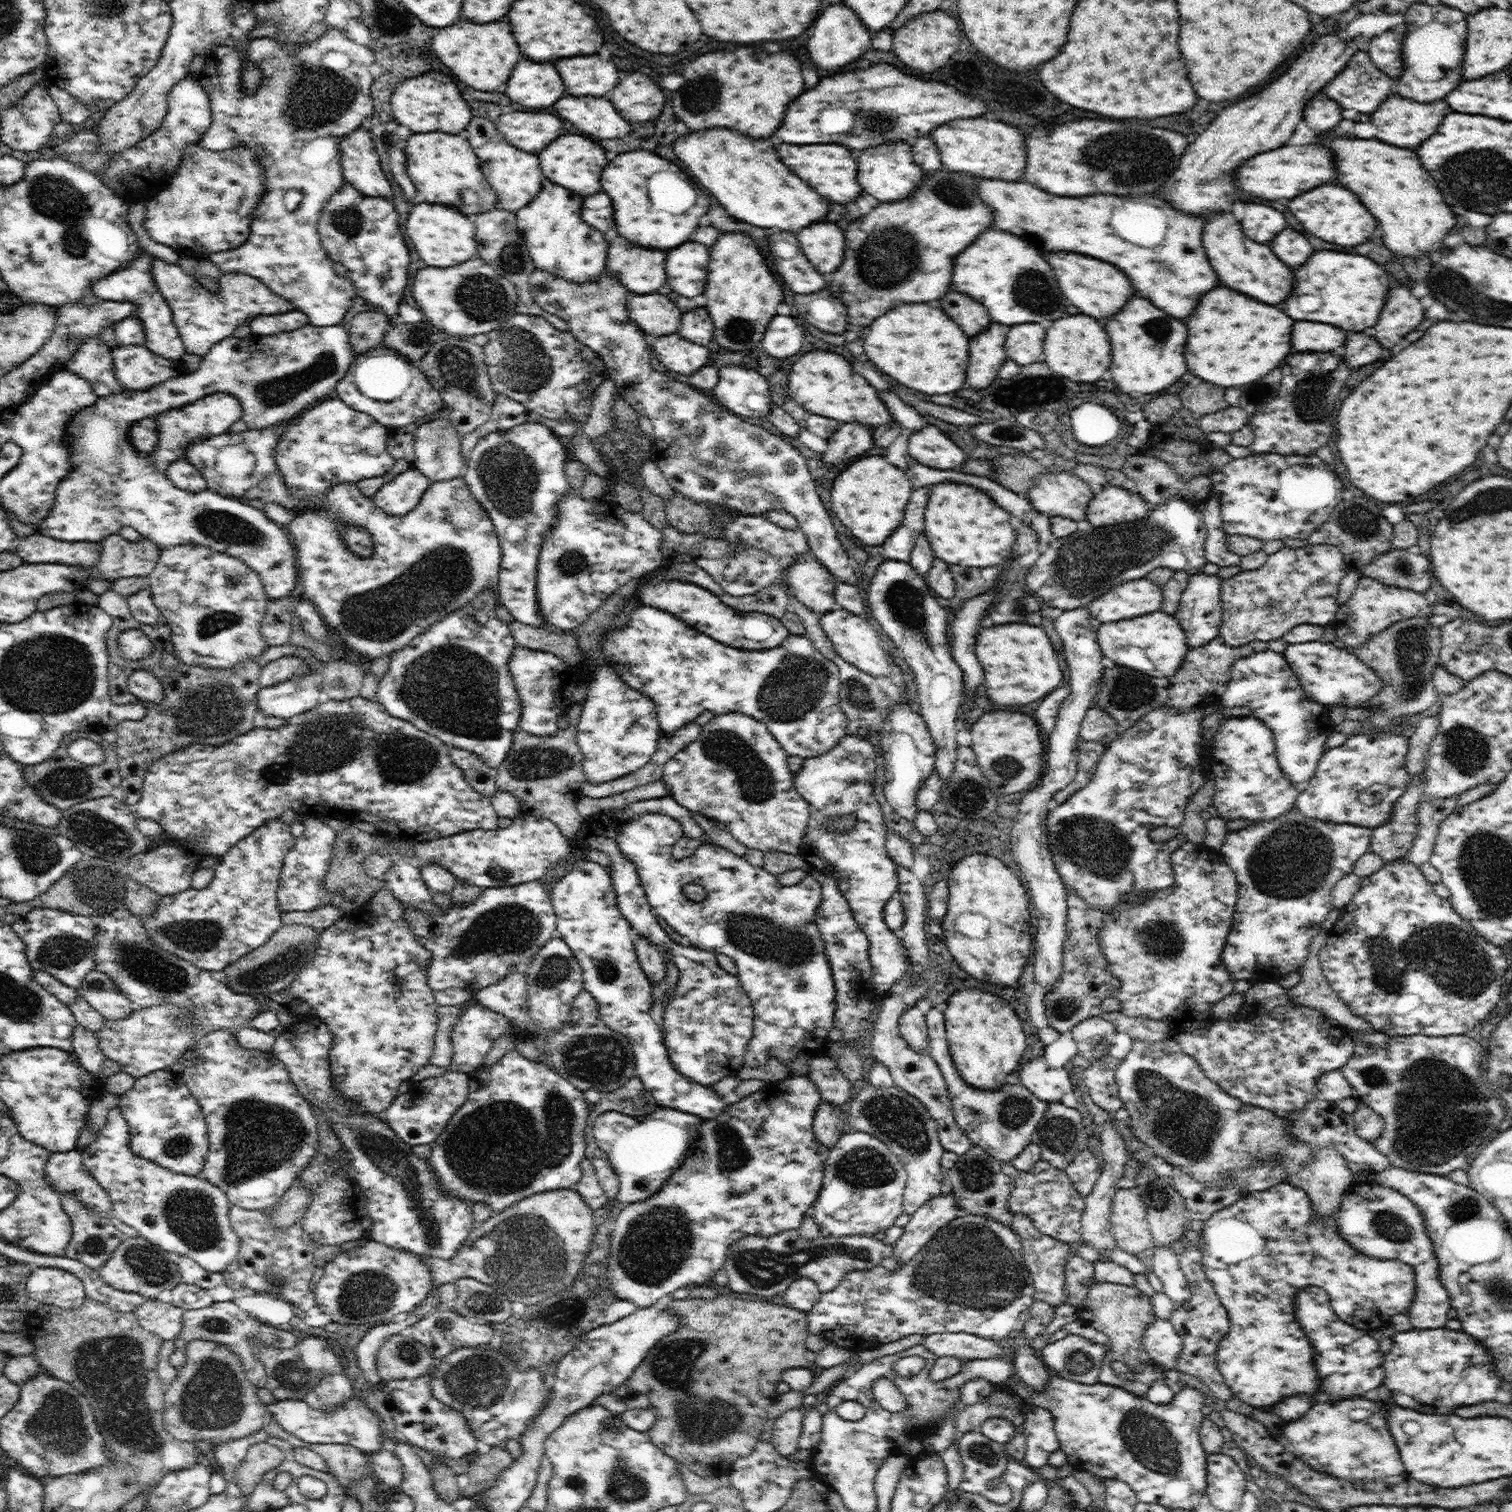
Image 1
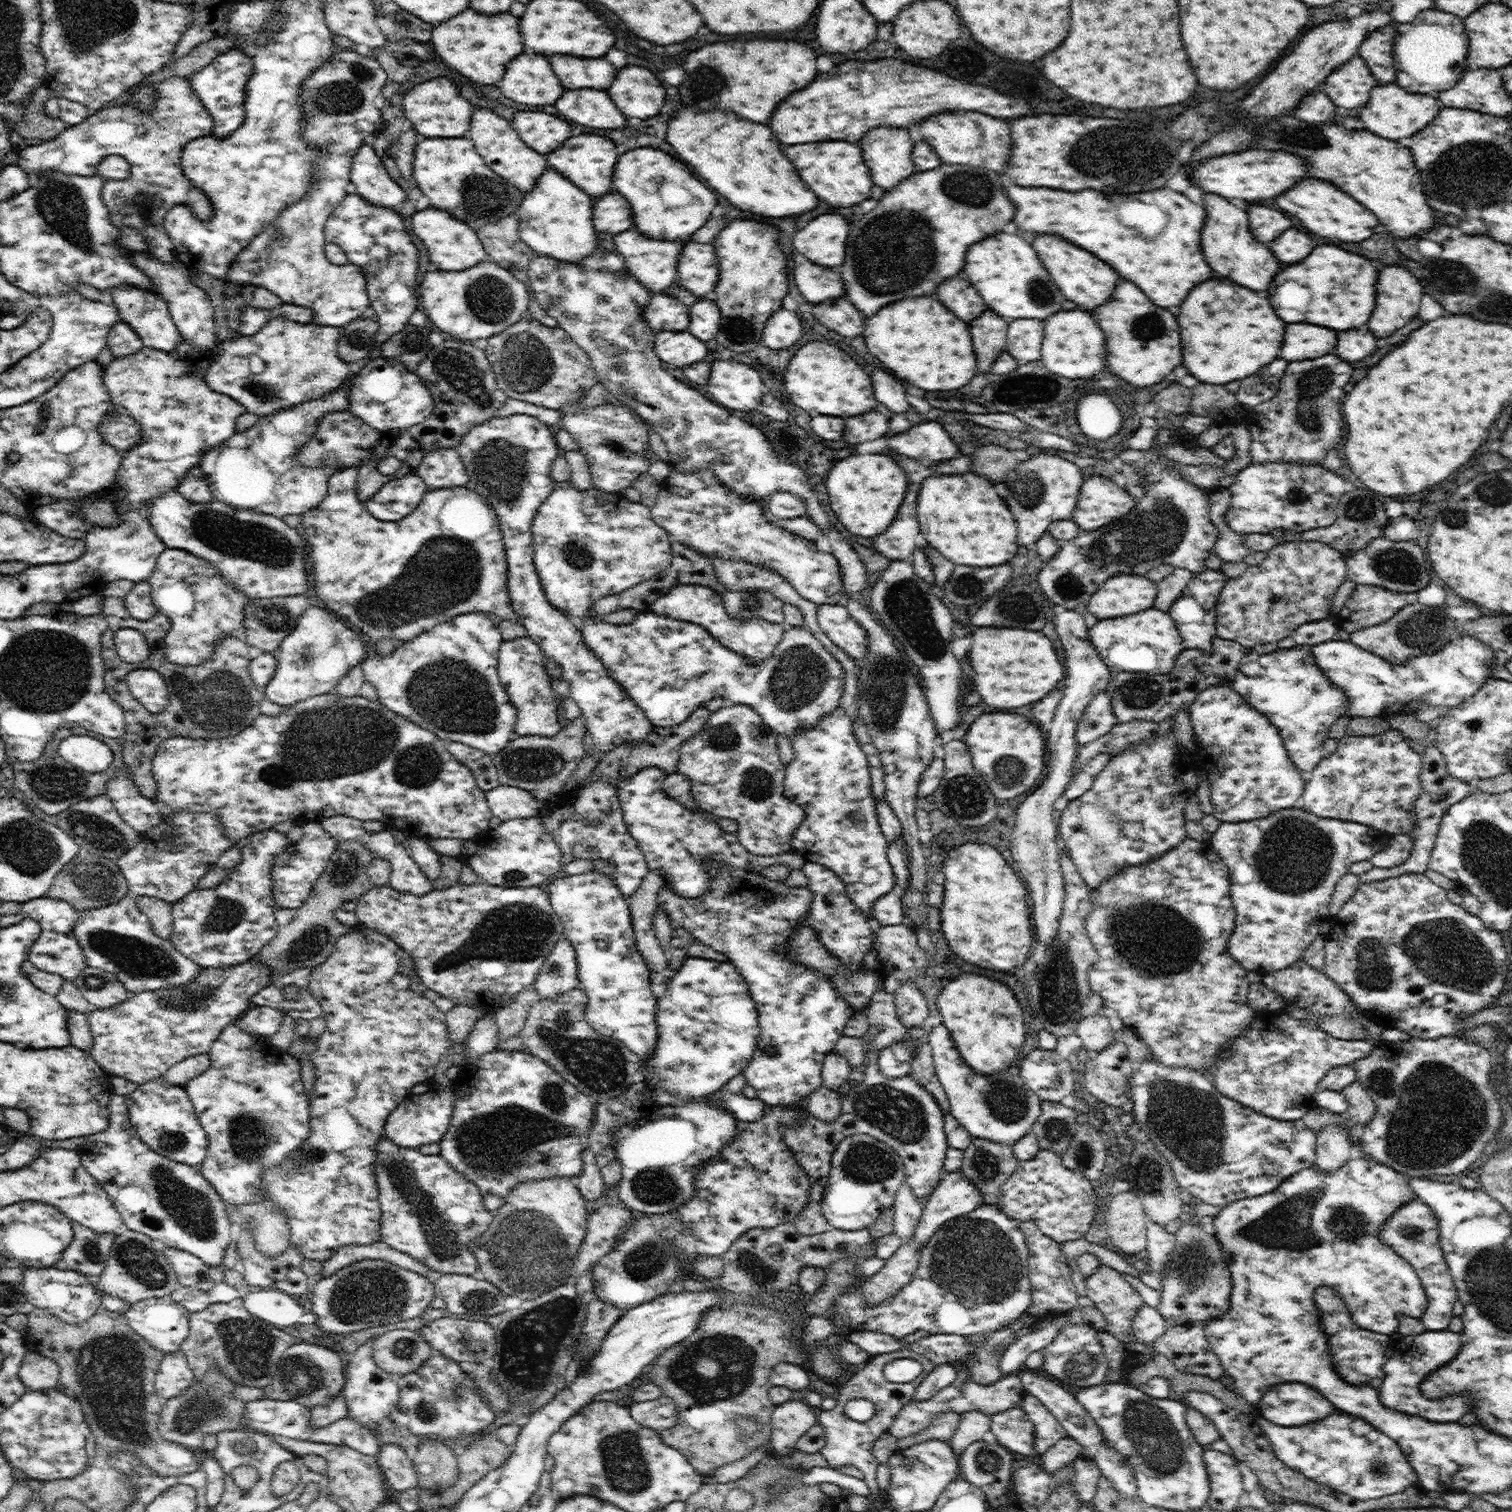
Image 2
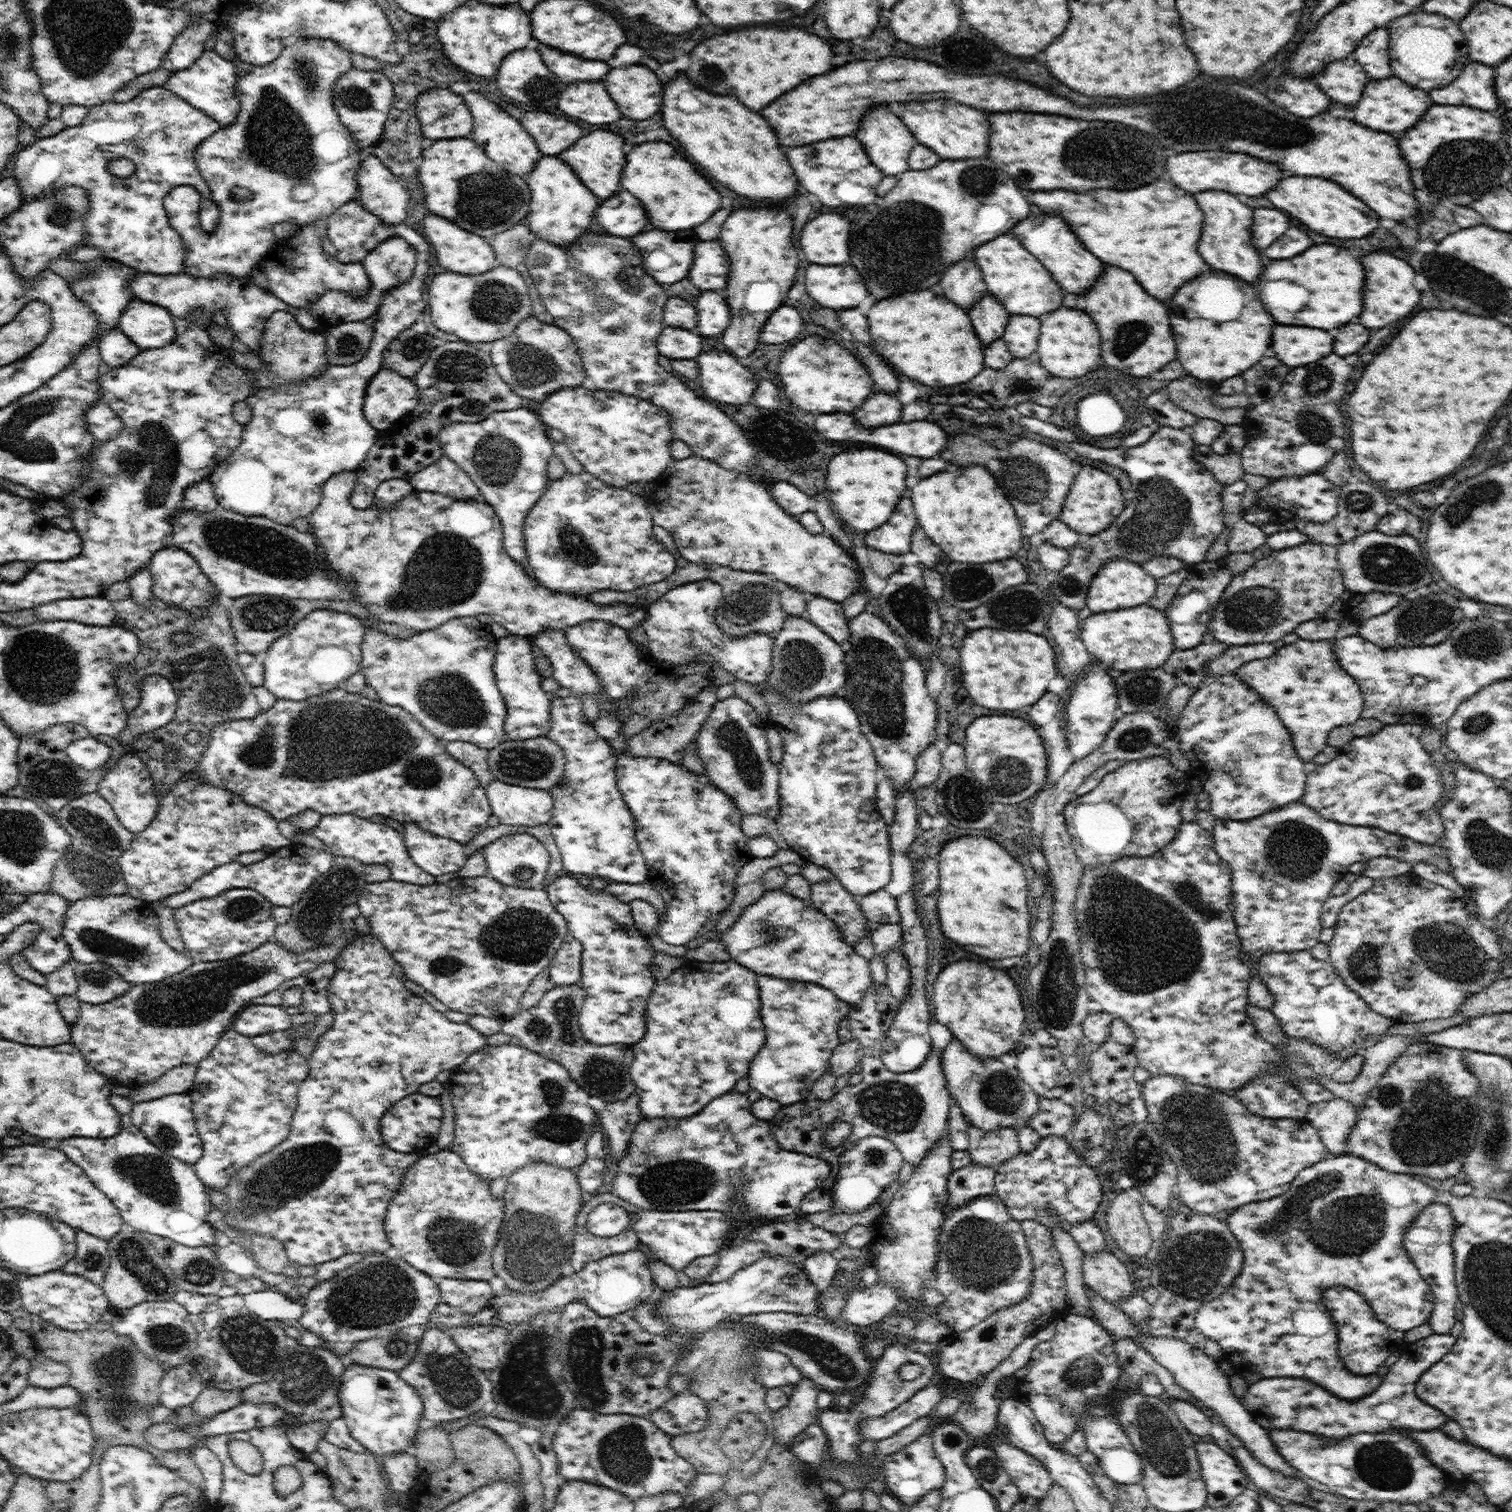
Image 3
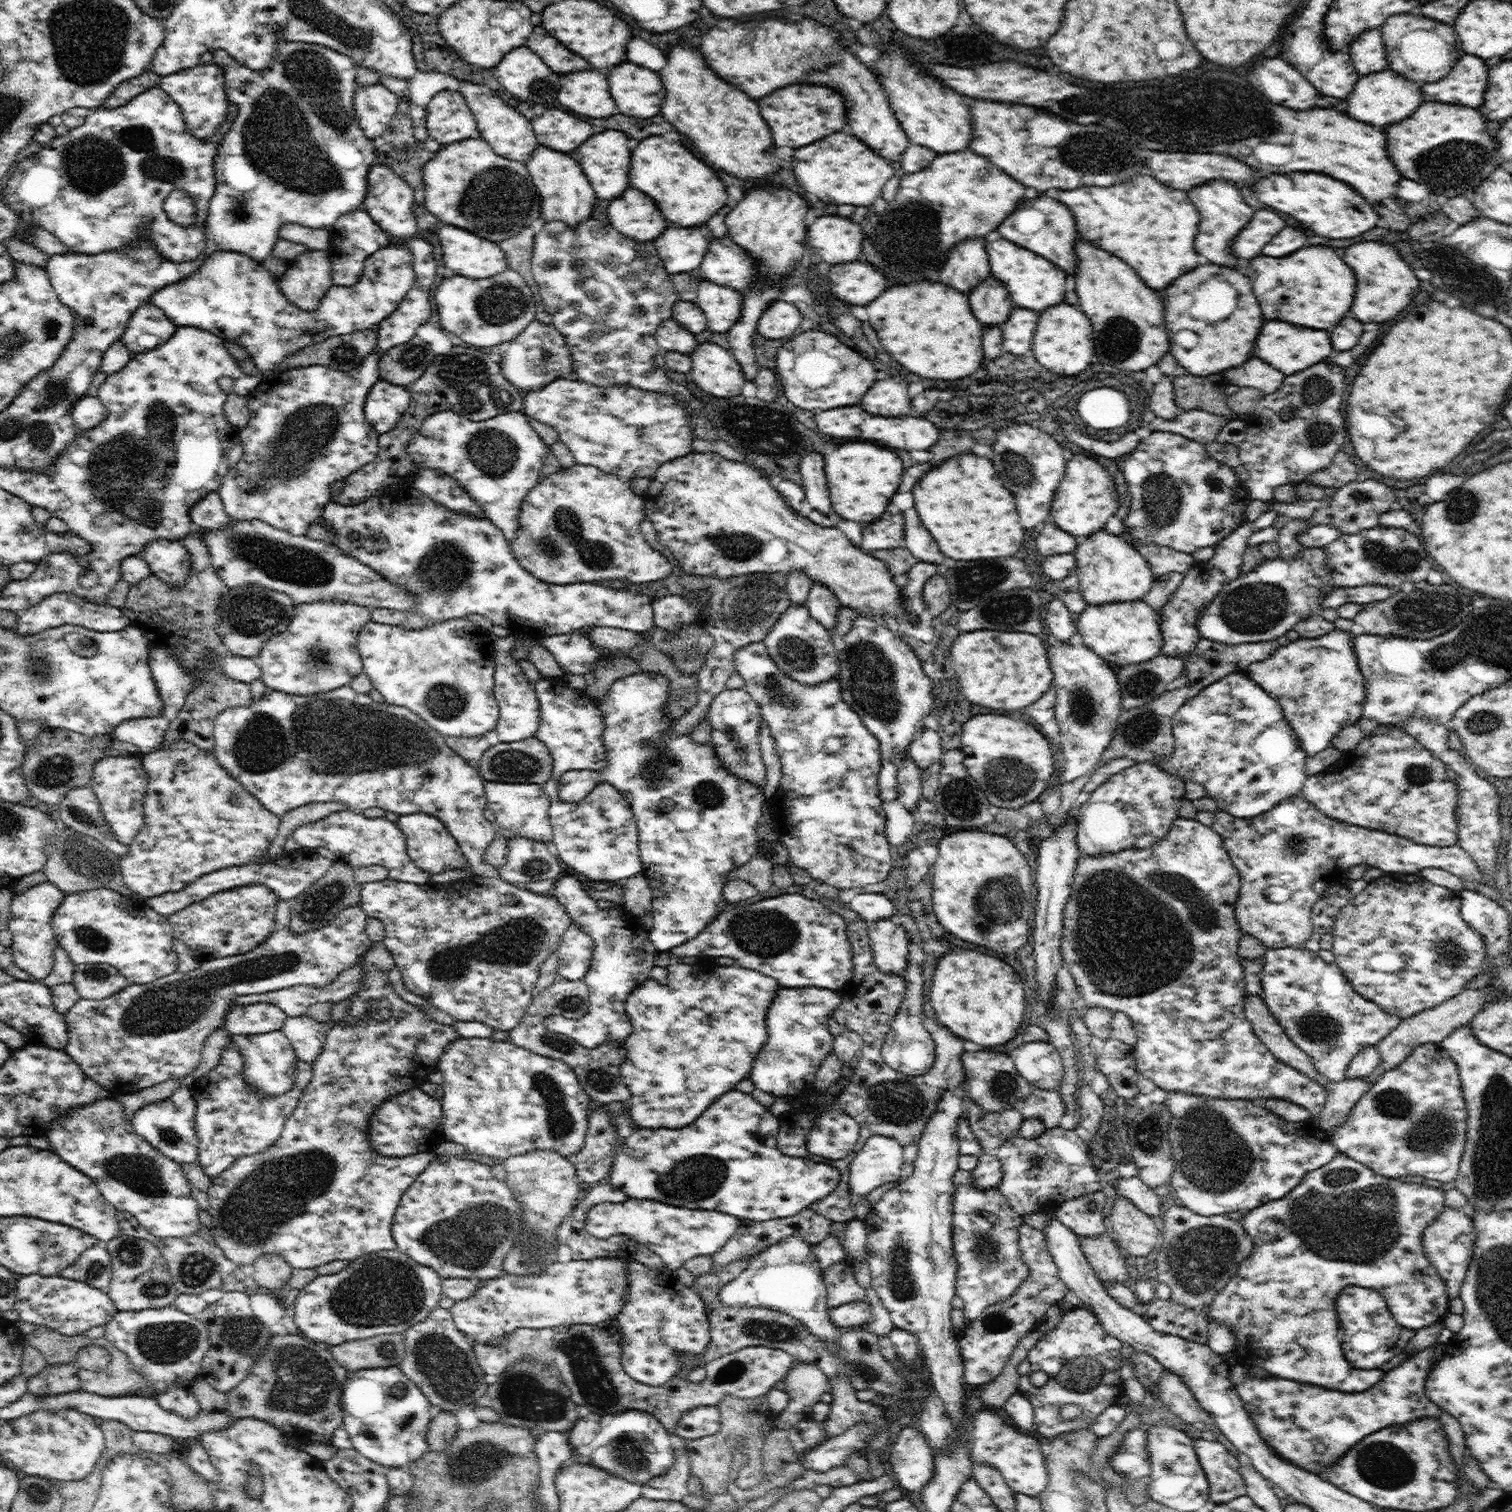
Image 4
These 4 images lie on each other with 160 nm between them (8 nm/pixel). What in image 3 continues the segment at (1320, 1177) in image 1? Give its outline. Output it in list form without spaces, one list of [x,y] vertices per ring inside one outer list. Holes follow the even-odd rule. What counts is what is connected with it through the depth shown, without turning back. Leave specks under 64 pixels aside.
[[[1343,1098],[1311,1104],[1307,1121],[1318,1131],[1321,1141],[1332,1156],[1344,1156],[1348,1135],[1351,1133],[1359,1109]]]

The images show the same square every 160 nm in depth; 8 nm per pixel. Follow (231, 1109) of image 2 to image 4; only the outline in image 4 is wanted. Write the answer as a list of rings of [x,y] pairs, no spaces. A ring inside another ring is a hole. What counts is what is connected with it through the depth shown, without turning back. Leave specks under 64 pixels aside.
[[[234,1042],[227,1044],[226,1050],[221,1054],[218,1065],[214,1066],[204,1076],[198,1077],[190,1086],[192,1098],[196,1101],[197,1109],[195,1116],[195,1133],[197,1134],[198,1163],[201,1164],[203,1172],[210,1178],[221,1175],[224,1170],[230,1168],[238,1158],[258,1154],[272,1146],[282,1134],[286,1119],[298,1106],[301,1094],[310,1082],[313,1075],[313,1066],[297,1058],[296,1078],[292,1090],[280,1096],[257,1092],[244,1080],[244,1059],[242,1053]]]

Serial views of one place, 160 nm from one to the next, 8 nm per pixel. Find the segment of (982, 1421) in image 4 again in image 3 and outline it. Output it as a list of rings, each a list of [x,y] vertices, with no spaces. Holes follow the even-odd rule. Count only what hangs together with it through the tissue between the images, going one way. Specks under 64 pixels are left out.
[[[994,1438],[990,1447],[1023,1497],[1040,1500],[1046,1496],[1054,1482],[1037,1458],[1004,1438]]]

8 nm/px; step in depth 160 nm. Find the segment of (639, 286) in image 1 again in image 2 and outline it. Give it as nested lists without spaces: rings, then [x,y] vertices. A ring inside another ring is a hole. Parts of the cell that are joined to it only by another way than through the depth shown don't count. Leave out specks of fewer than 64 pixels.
[[[636,228],[624,234],[616,234],[613,240],[615,250],[624,257],[629,272],[653,294],[667,289],[678,278],[678,256],[680,256],[680,250],[684,248],[684,242],[656,242],[640,234]]]

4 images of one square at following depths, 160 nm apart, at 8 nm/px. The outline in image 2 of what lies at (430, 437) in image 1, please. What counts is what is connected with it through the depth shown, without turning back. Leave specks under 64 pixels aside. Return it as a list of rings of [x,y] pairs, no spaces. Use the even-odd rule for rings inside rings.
[[[455,447],[438,448],[426,453],[413,474],[432,489],[470,485],[464,464]]]

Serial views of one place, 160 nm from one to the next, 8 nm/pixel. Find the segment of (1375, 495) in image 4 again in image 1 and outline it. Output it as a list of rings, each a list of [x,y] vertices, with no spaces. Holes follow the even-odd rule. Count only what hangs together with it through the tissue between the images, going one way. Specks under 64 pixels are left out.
[[[1354,496],[1350,500],[1342,500],[1332,511],[1331,517],[1308,535],[1308,544],[1336,546],[1342,552],[1344,562],[1349,571],[1362,572],[1365,566],[1378,554],[1386,554],[1392,550],[1394,525],[1382,516],[1382,508],[1370,496]]]

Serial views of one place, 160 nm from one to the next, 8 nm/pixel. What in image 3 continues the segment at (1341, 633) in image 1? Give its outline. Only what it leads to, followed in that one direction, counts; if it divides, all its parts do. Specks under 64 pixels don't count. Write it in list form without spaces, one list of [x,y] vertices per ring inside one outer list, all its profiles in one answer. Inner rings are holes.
[[[1369,592],[1368,594],[1353,593],[1343,606],[1343,618],[1351,620],[1354,624],[1360,626],[1369,618],[1385,613],[1388,609],[1396,606],[1402,599],[1406,599],[1404,595]]]

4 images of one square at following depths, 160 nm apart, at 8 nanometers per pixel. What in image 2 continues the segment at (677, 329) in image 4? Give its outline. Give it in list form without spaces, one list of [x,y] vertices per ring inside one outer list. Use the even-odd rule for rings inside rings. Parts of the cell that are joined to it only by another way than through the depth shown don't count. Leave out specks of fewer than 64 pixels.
[[[688,330],[657,332],[655,349],[658,358],[681,369],[703,361],[708,354],[704,341],[692,336]]]

